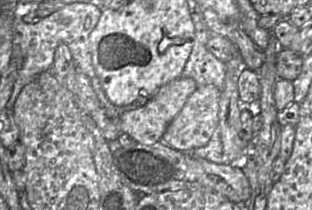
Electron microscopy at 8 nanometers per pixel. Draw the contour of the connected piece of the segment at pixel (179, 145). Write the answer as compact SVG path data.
M213 85L196 87L167 126L161 141L182 152L205 146L218 126L221 91Z

